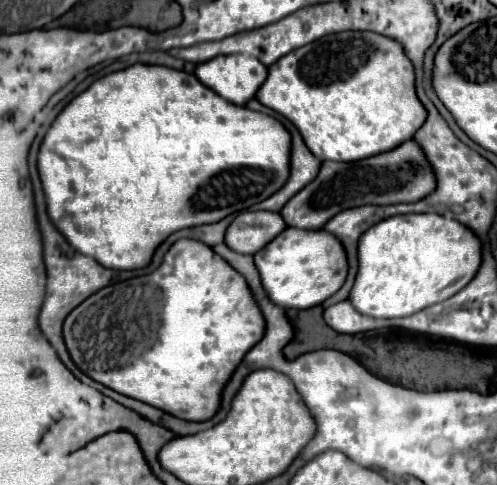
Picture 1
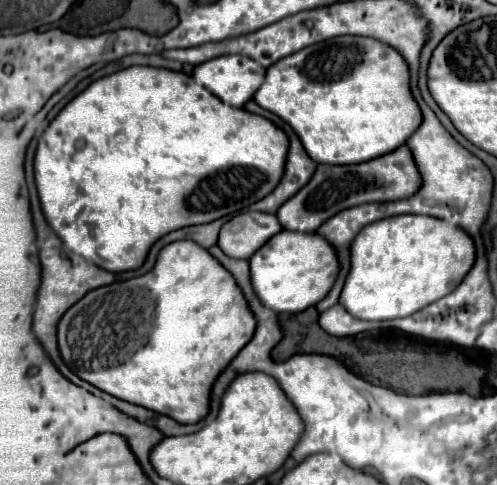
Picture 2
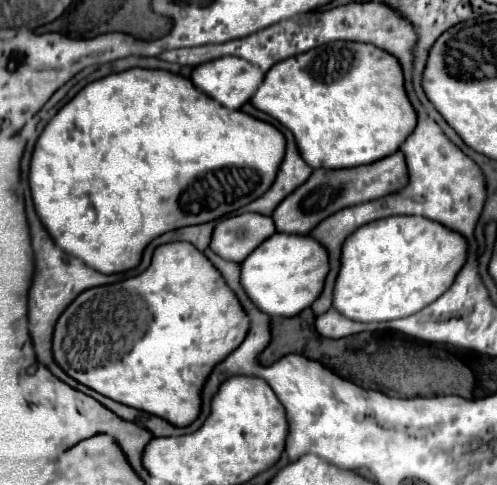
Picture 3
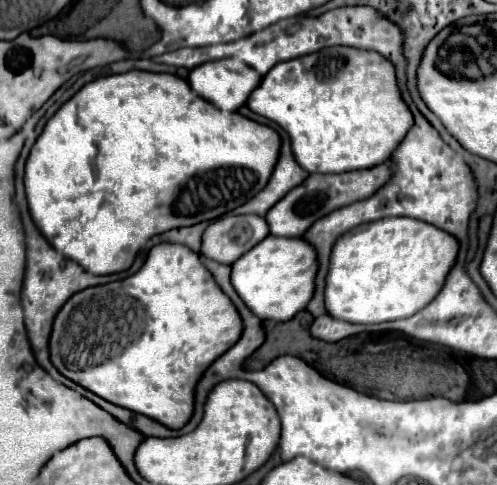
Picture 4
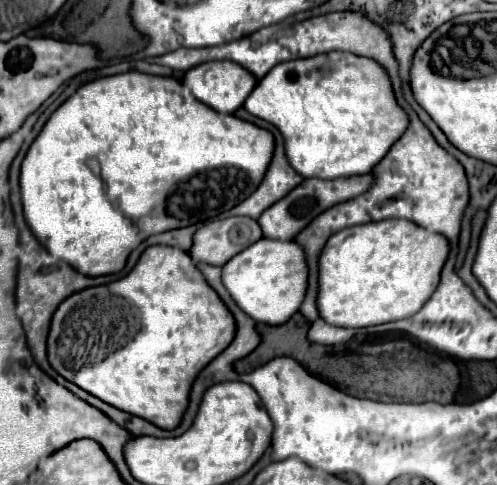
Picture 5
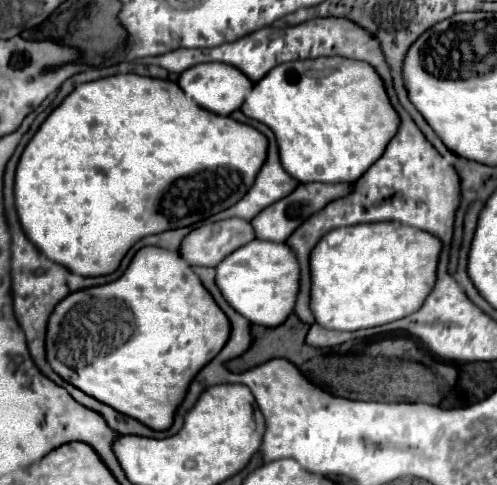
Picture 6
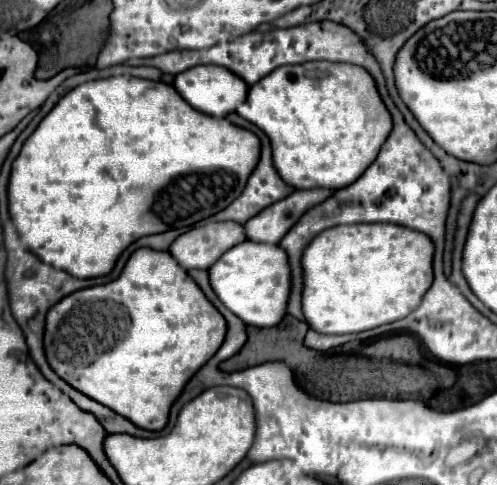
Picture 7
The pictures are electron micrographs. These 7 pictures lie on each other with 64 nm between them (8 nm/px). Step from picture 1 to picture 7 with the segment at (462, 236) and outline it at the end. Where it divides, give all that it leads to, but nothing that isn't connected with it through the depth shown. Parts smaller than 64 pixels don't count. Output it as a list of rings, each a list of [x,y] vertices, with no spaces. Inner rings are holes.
[[[352,224],[324,230],[302,254],[306,322],[322,334],[352,334],[406,318],[432,286],[432,258],[432,240],[404,226]]]

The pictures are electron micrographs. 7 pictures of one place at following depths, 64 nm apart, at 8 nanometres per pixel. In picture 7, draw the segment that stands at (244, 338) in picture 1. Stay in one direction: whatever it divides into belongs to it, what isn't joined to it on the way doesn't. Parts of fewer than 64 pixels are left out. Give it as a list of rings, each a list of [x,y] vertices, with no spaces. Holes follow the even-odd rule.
[[[138,248],[126,262],[120,278],[72,292],[50,308],[46,316],[44,350],[52,370],[72,388],[144,430],[162,430],[168,424],[174,400],[186,382],[218,352],[224,336],[224,316],[220,316],[214,304],[204,296],[188,270],[180,268],[168,252]],[[76,300],[112,300],[112,304],[120,304],[120,308],[128,312],[128,320],[132,320],[128,332],[124,332],[124,340],[120,340],[112,352],[96,356],[92,364],[64,364],[64,360],[52,352],[52,332],[60,328],[60,316],[64,316]]]

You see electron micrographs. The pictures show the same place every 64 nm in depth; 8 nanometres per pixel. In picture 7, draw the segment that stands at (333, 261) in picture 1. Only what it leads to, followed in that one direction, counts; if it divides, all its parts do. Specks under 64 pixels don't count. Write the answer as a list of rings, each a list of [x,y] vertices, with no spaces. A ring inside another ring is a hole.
[[[242,242],[230,248],[212,268],[210,284],[222,304],[230,308],[238,318],[250,326],[276,326],[288,306],[292,270],[288,268],[288,254],[278,244],[260,244],[260,242]]]

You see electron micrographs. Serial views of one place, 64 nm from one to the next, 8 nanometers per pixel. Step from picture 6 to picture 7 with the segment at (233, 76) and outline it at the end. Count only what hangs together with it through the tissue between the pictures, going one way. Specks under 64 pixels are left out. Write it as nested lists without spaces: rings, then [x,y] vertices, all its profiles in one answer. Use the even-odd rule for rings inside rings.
[[[196,66],[190,68],[188,72],[180,72],[180,76],[176,76],[174,80],[174,88],[182,94],[184,100],[188,100],[190,106],[194,106],[196,110],[222,118],[228,116],[230,112],[236,110],[238,104],[242,104],[246,100],[248,94],[248,84],[244,84],[244,80],[240,80],[240,76],[232,76],[232,72],[228,72],[226,68],[220,66]]]

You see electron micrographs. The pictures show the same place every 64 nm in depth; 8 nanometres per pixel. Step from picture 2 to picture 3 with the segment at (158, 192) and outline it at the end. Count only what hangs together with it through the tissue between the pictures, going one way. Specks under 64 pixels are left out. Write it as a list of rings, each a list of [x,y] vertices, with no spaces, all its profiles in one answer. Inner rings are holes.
[[[130,68],[130,70],[110,74],[106,78],[100,78],[96,82],[88,84],[48,122],[48,126],[40,134],[34,154],[32,154],[30,190],[32,190],[34,206],[36,206],[36,212],[42,220],[42,224],[46,226],[50,236],[56,240],[56,244],[64,252],[84,260],[88,266],[92,266],[94,270],[98,270],[102,274],[118,274],[118,272],[136,268],[142,260],[144,248],[156,236],[176,230],[176,228],[218,220],[222,216],[228,216],[228,214],[244,208],[246,204],[254,202],[256,198],[260,198],[274,184],[278,168],[284,158],[284,152],[286,152],[286,138],[278,128],[274,128],[272,124],[262,122],[258,118],[252,118],[252,116],[244,114],[242,110],[224,108],[222,104],[214,102],[210,96],[200,92],[188,78],[184,78],[180,74],[166,72],[166,70]]]

